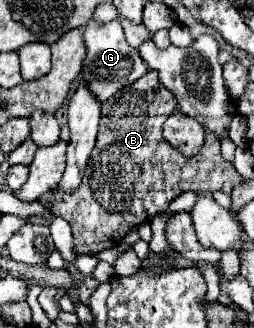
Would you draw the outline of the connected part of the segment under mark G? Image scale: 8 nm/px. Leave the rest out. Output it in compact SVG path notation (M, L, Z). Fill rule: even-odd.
M89 20L83 36L85 36L87 56L85 56L85 62L83 62L81 78L89 84L91 92L101 102L111 98L117 90L133 84L135 80L139 80L147 72L147 64L139 56L139 52L127 44L123 28L119 26L117 20L113 20L109 24L103 24L103 26L97 26L93 20Z

